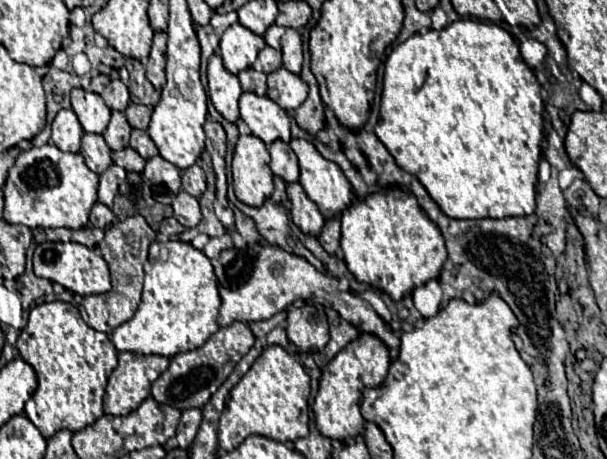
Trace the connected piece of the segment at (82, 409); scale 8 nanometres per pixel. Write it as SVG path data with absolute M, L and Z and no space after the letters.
M61 300L35 306L29 314L27 328L21 330L17 338L17 350L21 358L33 366L39 380L39 386L35 394L31 396L25 408L25 414L45 438L51 438L55 432L63 428L71 432L79 432L103 416L103 394L105 394L107 378L117 366L117 350L107 334L97 332L85 324L77 306L61 302Z

